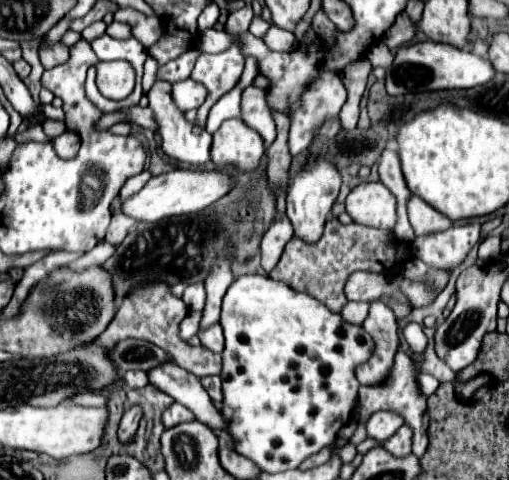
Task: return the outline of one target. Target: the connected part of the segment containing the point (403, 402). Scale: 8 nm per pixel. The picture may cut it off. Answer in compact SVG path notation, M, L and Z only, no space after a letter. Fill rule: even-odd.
M399 351L395 355L395 361L393 361L393 367L387 375L387 379L383 383L377 383L377 385L361 385L359 387L359 401L361 401L361 415L359 415L359 422L367 423L369 417L375 413L375 411L395 411L397 415L403 417L405 425L411 427L413 431L413 455L417 457L423 457L425 451L427 451L427 425L429 425L429 419L427 419L427 405L425 405L425 399L419 395L419 389L417 389L417 381L415 381L415 361Z

